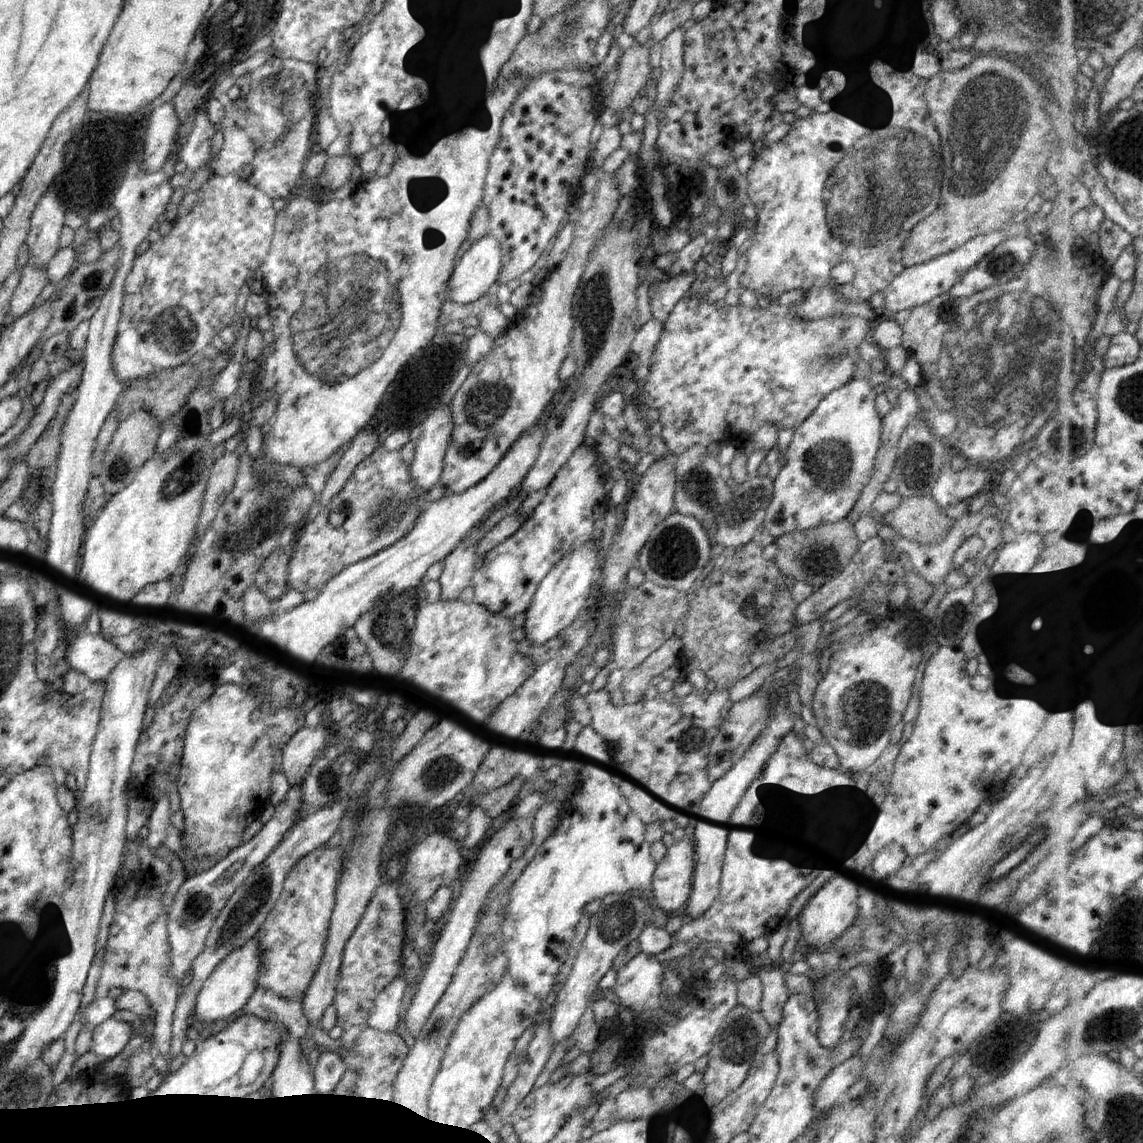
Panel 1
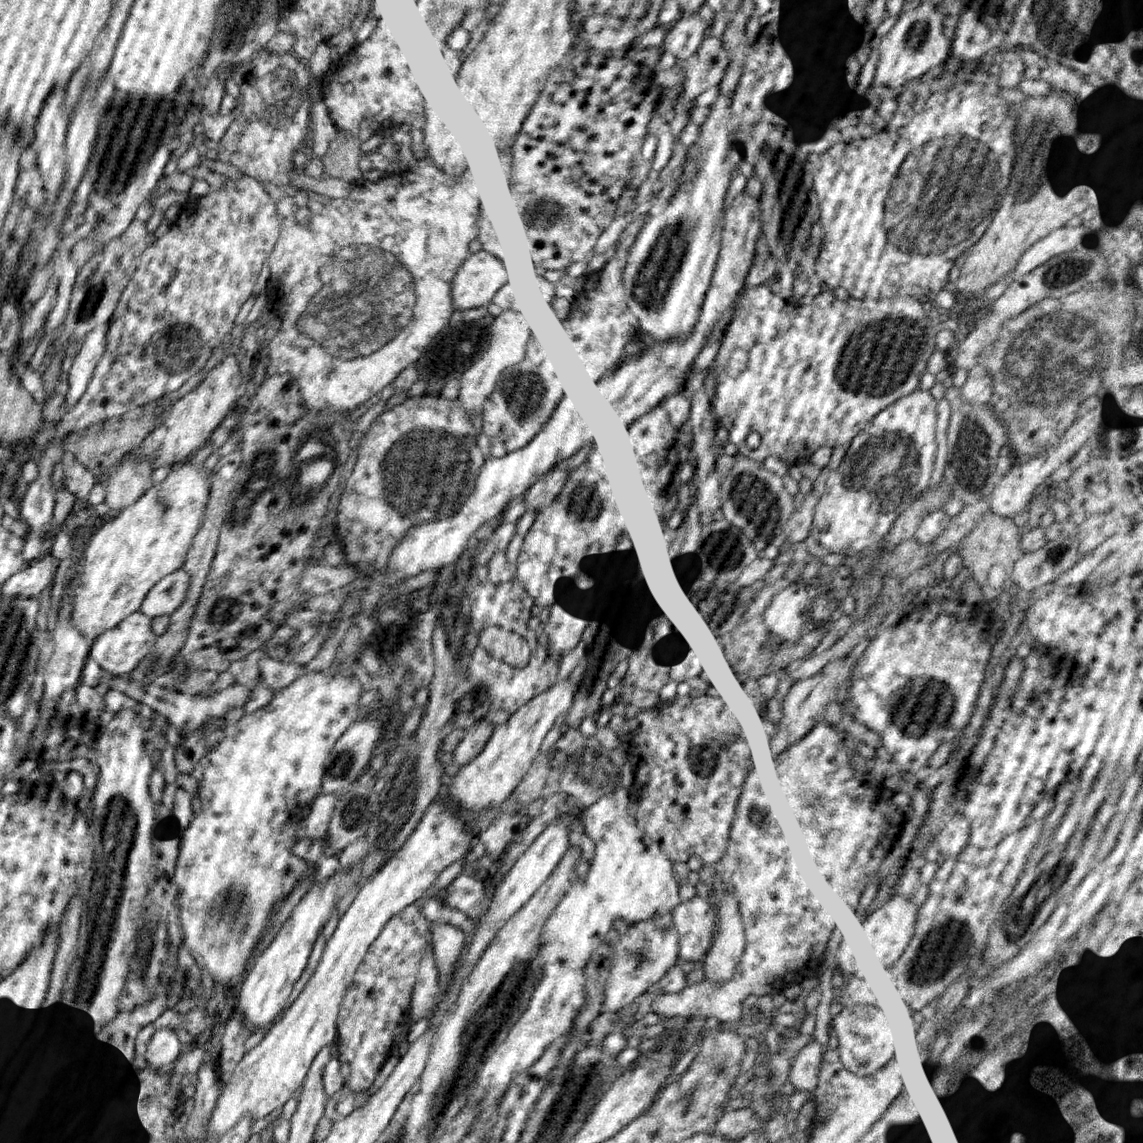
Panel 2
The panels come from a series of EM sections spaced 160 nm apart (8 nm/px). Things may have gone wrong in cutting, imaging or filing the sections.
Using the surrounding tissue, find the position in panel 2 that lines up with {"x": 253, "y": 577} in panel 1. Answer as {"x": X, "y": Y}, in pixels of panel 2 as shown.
{"x": 287, "y": 548}

